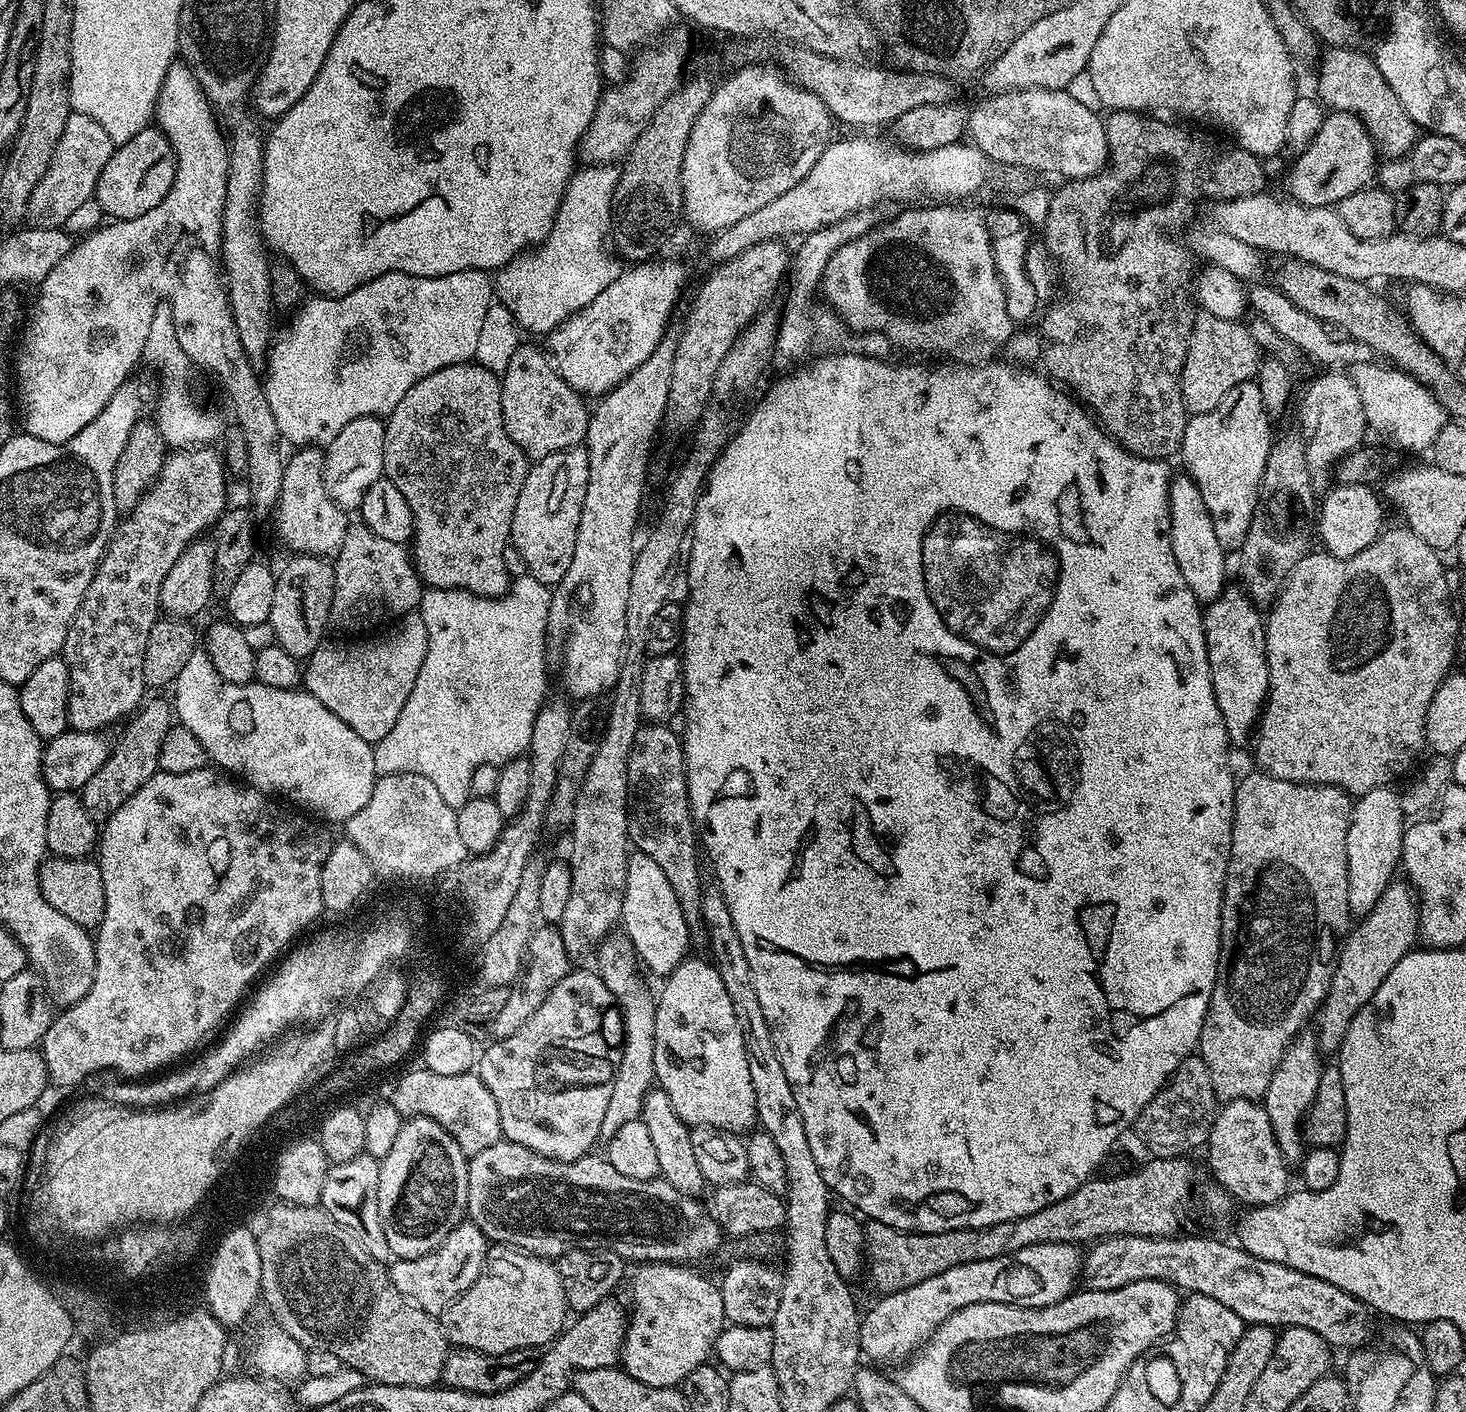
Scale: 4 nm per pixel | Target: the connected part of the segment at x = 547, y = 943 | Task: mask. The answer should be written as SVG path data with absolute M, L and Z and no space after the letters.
M540 927L532 933L524 955L524 966L520 969L520 976L508 989L506 1006L502 1006L498 1018L494 1018L492 1023L490 1032L497 1040L505 1040L518 1030L522 1030L522 1026L526 1026L526 1022L530 1022L530 1018L538 1011L538 1006L546 1002L546 994L550 994L550 990L554 990L554 986L558 986L558 982L562 982L562 978L566 978L566 974L570 971L570 964L568 964L570 957L562 942L559 927Z

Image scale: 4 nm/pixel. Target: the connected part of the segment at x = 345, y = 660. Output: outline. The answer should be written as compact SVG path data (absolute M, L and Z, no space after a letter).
M419 611L401 616L388 631L392 630L381 640L368 640L365 644L319 644L302 668L306 691L373 746L386 738L394 722L398 722L398 714L402 714L402 706L406 706L406 698L414 690L418 670L422 670L422 658L426 658L428 635Z

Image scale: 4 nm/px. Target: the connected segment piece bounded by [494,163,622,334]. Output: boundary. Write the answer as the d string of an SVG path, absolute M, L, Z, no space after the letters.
M615 163L594 164L573 171L564 191L564 197L560 199L548 237L531 250L521 252L510 263L499 269L497 276L500 277L495 277L494 280L495 295L499 303L508 308L517 325L525 333L526 331L541 332L541 334L553 332L563 320L570 318L590 302L594 302L594 298L598 298L598 294L602 294L602 290L606 290L610 282L620 277L622 264L610 247L612 195L619 177L620 168Z

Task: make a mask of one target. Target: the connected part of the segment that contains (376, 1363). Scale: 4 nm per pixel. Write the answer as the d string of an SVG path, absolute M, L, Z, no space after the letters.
M277 1203L277 1208L268 1212L268 1221L264 1229L259 1229L256 1245L258 1246L258 1258L262 1258L262 1282L260 1294L262 1304L272 1311L275 1327L284 1331L294 1342L305 1350L317 1348L334 1354L334 1358L340 1360L341 1365L353 1368L362 1373L369 1381L377 1384L389 1384L390 1386L410 1386L411 1388L431 1388L441 1383L440 1375L442 1366L446 1366L446 1358L450 1351L448 1335L444 1332L444 1325L437 1317L432 1316L426 1310L422 1310L417 1304L411 1304L407 1298L394 1286L387 1267L381 1261L376 1260L361 1246L360 1241L349 1229L343 1228L329 1212L317 1206L298 1206L297 1204Z

